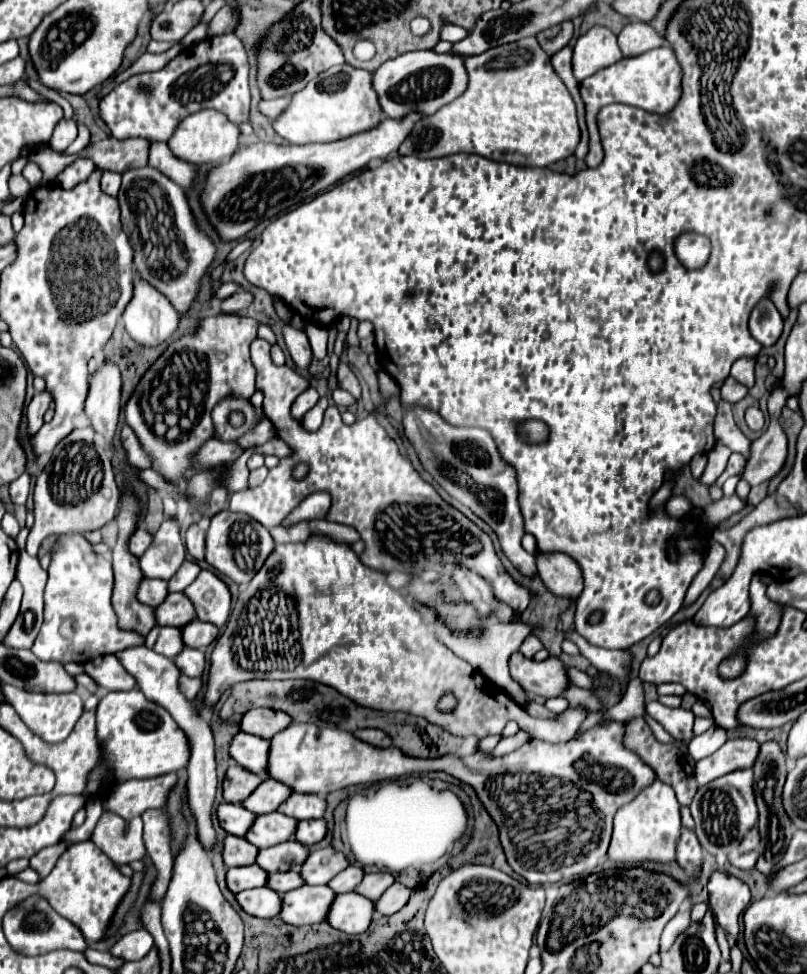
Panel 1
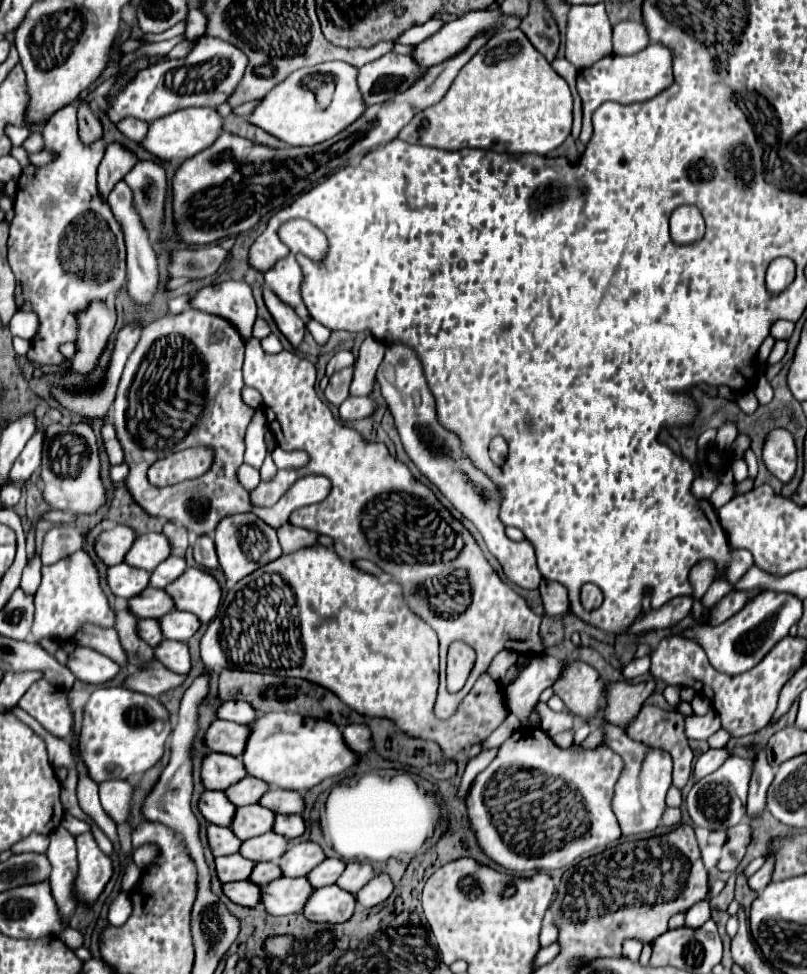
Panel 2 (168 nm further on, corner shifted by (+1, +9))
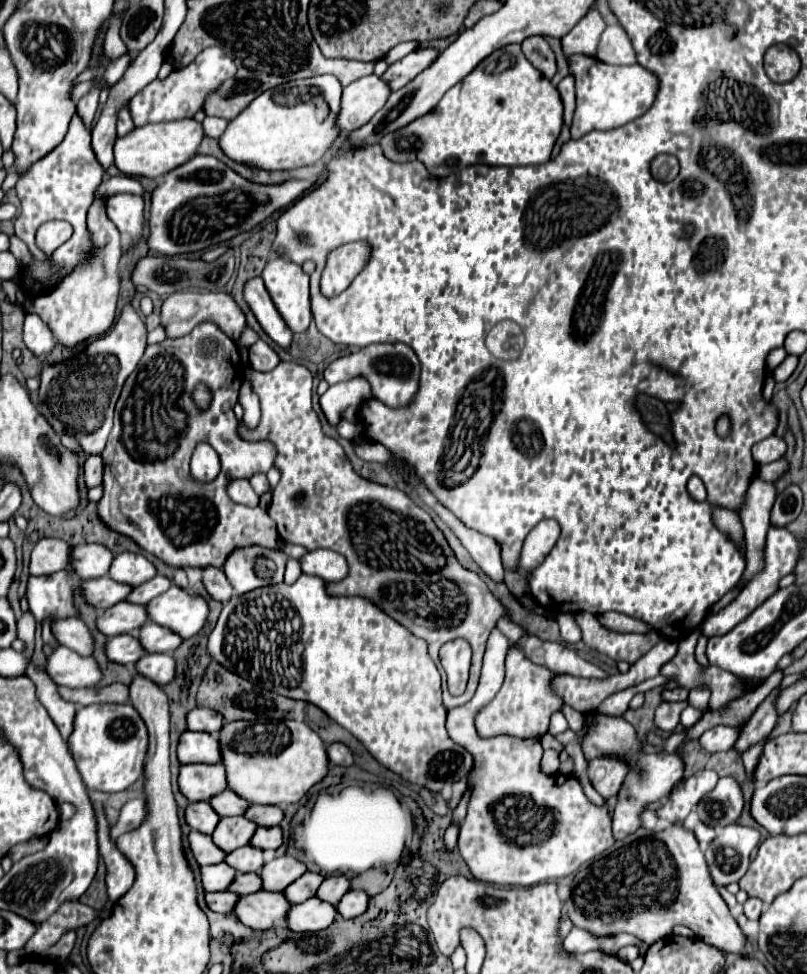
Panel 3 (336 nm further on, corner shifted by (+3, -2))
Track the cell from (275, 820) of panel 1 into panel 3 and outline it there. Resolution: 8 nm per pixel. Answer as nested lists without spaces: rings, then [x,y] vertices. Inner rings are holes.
[[[229,817],[221,819],[215,833],[211,835],[217,847],[221,847],[225,853],[231,853],[251,841],[251,837],[257,831],[257,823],[245,819],[245,817]]]

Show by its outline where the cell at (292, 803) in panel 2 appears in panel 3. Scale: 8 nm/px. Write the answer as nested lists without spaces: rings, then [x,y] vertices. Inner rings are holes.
[[[251,805],[245,817],[259,823],[261,827],[273,827],[283,821],[283,809],[275,805]]]

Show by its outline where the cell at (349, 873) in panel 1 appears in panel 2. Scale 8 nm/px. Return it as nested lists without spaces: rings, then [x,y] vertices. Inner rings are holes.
[[[327,858],[321,864],[317,864],[305,878],[309,880],[309,884],[313,888],[321,888],[321,886],[329,886],[335,884],[335,880],[341,876],[341,872],[345,870],[345,862],[339,858]]]

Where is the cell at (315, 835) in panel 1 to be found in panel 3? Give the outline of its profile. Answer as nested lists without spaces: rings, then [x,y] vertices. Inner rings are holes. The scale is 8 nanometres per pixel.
[[[259,827],[251,839],[253,847],[261,847],[265,851],[275,851],[283,843],[283,829],[281,827]]]

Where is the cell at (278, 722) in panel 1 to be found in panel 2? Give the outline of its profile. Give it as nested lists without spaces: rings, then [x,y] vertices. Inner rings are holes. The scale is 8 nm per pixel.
[[[221,702],[217,718],[249,726],[257,718],[257,712],[247,702]]]

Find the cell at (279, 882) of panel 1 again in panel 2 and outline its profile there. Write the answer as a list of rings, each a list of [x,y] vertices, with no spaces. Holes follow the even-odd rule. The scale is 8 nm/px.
[[[257,862],[257,864],[255,864],[255,870],[253,870],[251,876],[249,876],[249,880],[251,880],[253,884],[265,886],[265,884],[269,884],[271,880],[281,878],[281,876],[283,876],[283,874],[281,874],[281,870],[279,870],[279,866],[277,866],[275,862]]]

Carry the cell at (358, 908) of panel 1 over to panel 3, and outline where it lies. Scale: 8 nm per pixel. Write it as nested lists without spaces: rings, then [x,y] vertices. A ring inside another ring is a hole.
[[[313,897],[301,905],[293,905],[289,909],[287,921],[291,931],[321,931],[327,929],[335,921],[335,917],[337,917],[335,905]]]

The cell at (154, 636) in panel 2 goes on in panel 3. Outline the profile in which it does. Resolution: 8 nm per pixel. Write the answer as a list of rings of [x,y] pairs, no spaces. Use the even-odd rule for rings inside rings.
[[[115,635],[107,641],[107,657],[117,663],[137,663],[145,649],[135,635]]]

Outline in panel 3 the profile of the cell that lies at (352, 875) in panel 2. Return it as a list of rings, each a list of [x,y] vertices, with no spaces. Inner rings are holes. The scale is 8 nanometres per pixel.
[[[329,875],[325,879],[325,883],[321,883],[317,897],[327,903],[337,905],[341,901],[341,897],[345,893],[349,893],[349,889],[351,889],[351,879],[347,875]]]

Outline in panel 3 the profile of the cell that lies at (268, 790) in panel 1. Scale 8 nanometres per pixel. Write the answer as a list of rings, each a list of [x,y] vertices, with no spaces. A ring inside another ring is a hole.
[[[225,789],[221,795],[215,795],[211,799],[213,809],[219,813],[219,817],[229,817],[229,815],[243,815],[249,807],[245,799],[241,799],[235,791]]]

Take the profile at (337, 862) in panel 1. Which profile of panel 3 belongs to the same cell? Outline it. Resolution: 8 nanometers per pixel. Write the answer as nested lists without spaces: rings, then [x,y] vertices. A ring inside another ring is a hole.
[[[283,855],[273,859],[271,863],[265,863],[261,879],[263,879],[263,889],[265,891],[285,891],[289,883],[297,881],[303,873],[307,871],[305,863],[291,855]]]

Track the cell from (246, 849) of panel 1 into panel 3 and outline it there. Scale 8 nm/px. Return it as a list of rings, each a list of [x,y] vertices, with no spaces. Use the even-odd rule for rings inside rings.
[[[191,831],[189,833],[189,847],[197,859],[197,863],[203,867],[203,865],[215,865],[215,863],[221,863],[225,859],[225,851],[221,851],[213,841],[211,841],[211,835],[205,835],[205,833],[199,833],[199,831]]]

